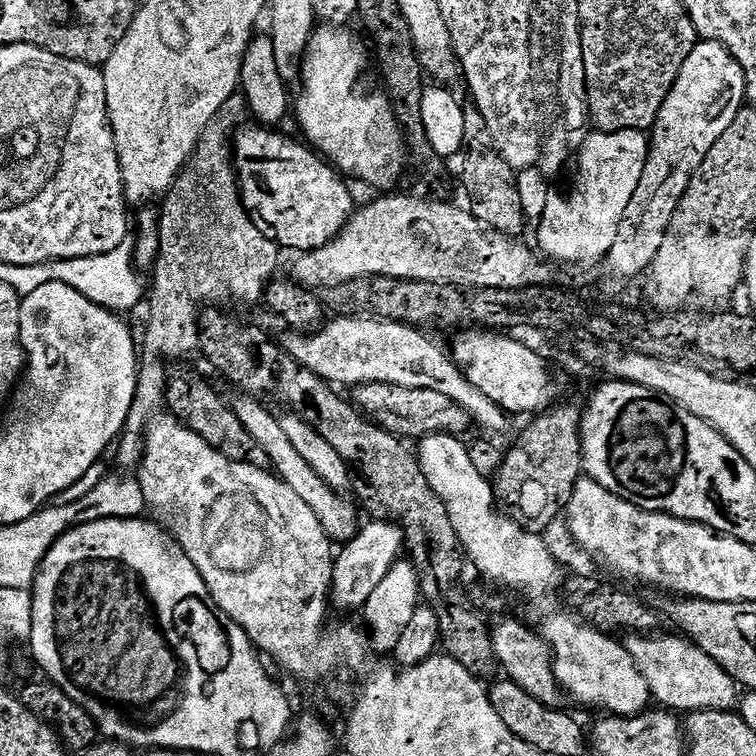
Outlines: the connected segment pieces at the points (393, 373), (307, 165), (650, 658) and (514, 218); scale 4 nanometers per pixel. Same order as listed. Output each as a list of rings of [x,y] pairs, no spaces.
[[[341,316],[339,318],[332,318],[327,321],[317,331],[311,334],[292,334],[289,338],[288,344],[286,343],[287,355],[293,356],[299,364],[306,366],[314,374],[318,374],[320,379],[327,380],[333,386],[341,386],[340,384],[352,384],[351,386],[359,386],[361,384],[393,384],[394,386],[406,386],[407,388],[417,388],[418,390],[438,390],[438,394],[446,394],[454,402],[458,402],[458,406],[462,406],[468,413],[471,414],[473,421],[477,425],[480,424],[488,432],[504,432],[508,428],[508,420],[510,420],[509,413],[505,412],[500,405],[490,402],[490,398],[486,398],[486,394],[482,394],[482,390],[478,390],[464,377],[464,371],[456,363],[454,363],[451,355],[447,351],[444,352],[431,340],[431,335],[425,334],[419,328],[411,328],[405,324],[395,324],[392,320],[373,320],[371,318],[357,318],[355,316]]]
[[[251,126],[235,133],[234,163],[240,181],[240,197],[254,217],[258,230],[275,240],[281,249],[293,248],[293,253],[313,252],[326,246],[347,226],[354,211],[352,192],[347,188],[345,177],[327,159],[321,158],[311,147],[295,144],[280,130],[268,126]]]
[[[632,634],[626,647],[638,666],[651,699],[657,705],[680,714],[705,710],[728,710],[737,703],[738,685],[714,658],[708,657],[698,645],[680,634]]]
[[[471,102],[464,104],[463,156],[464,161],[460,164],[460,180],[464,183],[464,192],[468,195],[469,202],[472,203],[468,203],[470,211],[487,226],[500,231],[506,236],[513,238],[523,237],[526,217],[522,210],[522,198],[518,198],[518,186],[516,185],[517,169],[512,168],[510,162],[506,162],[506,158],[502,158],[502,154],[498,154],[498,150],[494,146],[494,138],[490,138],[490,129],[486,127],[486,118],[482,118],[482,114],[476,109],[476,105]]]

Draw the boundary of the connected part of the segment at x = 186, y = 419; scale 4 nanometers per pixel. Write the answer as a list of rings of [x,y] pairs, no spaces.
[[[186,364],[173,365],[165,375],[165,405],[169,413],[185,427],[198,434],[210,447],[218,450],[231,461],[244,462],[255,468],[269,471],[272,468],[266,450],[254,441],[239,421],[235,409],[222,400],[211,384]]]

